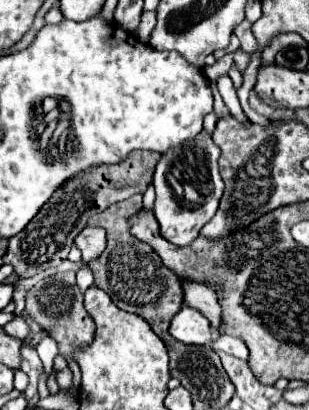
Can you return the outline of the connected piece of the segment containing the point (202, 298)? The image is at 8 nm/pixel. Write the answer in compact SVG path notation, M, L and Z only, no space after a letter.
M184 282L184 304L200 310L212 324L214 330L220 330L222 322L222 308L218 304L218 296L208 286L196 284L196 282Z

